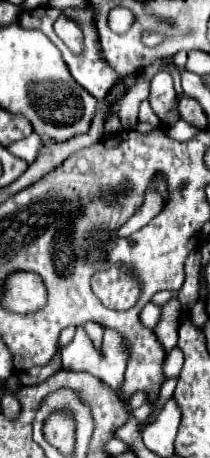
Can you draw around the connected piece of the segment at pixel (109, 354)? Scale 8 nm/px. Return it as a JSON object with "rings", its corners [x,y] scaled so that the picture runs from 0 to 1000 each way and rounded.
{"rings":[[[395,712],[362,718],[357,734],[338,749],[295,760],[290,769],[295,795],[305,808],[343,808],[343,812],[419,812],[457,825],[476,825],[486,834],[505,834],[543,856],[571,852],[571,843],[590,838],[590,814],[610,786],[610,758],[600,747],[548,721],[500,718],[486,751],[471,760],[448,755]]]}

